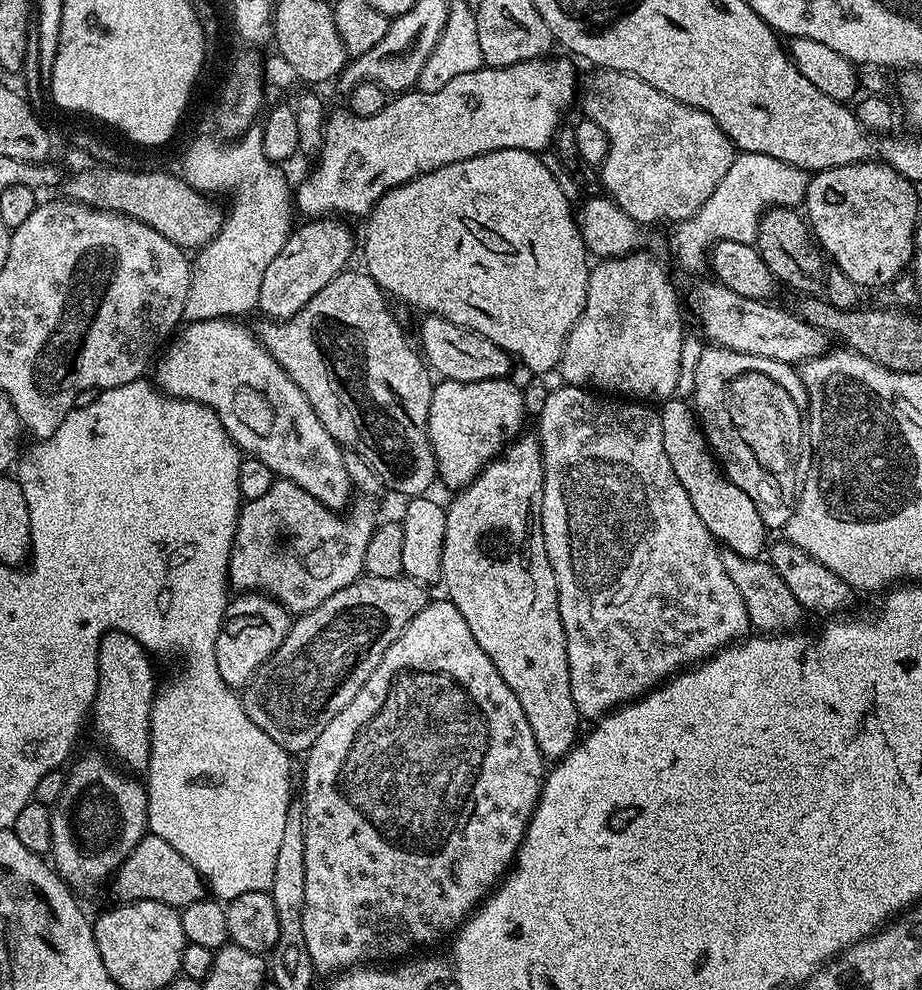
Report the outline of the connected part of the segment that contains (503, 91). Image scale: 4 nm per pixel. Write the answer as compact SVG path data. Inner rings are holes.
M556 54L547 58L518 62L505 68L481 66L470 74L458 74L451 82L446 82L442 90L422 92L409 90L389 99L378 114L369 116L327 117L324 126L324 143L315 161L316 169L305 178L294 192L294 204L297 209L309 212L308 216L320 218L325 214L367 217L377 200L381 200L392 188L402 186L427 172L474 158L494 150L517 148L527 152L543 153L543 148L553 143L561 127L560 119L568 107L573 107L578 96L578 76L573 61L559 60Z

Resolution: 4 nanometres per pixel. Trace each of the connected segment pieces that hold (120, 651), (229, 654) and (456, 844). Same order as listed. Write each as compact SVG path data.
M107 632L100 640L100 649L98 650L98 690L96 691L96 701L92 703L90 713L91 723L96 723L96 732L100 735L102 743L108 747L107 755L121 769L127 770L132 774L140 774L145 771L150 762L151 750L151 708L152 701L158 691L156 684L156 672L152 669L149 653L145 652L144 647L130 634L125 632Z
M246 592L229 599L228 609L224 611L224 621L218 630L218 642L214 642L214 657L217 659L218 671L222 681L226 682L233 690L243 690L256 676L260 667L282 646L290 627L290 613L287 608L276 601L272 596L263 592Z
M447 598L433 599L408 623L406 630L402 630L402 634L393 642L390 650L386 650L386 654L382 658L382 662L378 662L374 674L370 674L370 678L366 678L366 686L362 686L362 690L358 690L358 694L354 694L354 702L350 702L350 706L346 706L346 710L342 710L342 714L338 714L330 722L330 726L326 726L326 730L322 730L322 734L318 734L318 738L312 743L303 760L304 793L302 793L302 799L304 802L304 833L306 834L306 906L302 914L302 930L306 934L306 947L310 950L310 958L314 958L314 966L317 973L320 974L324 974L324 972L339 974L357 966L371 965L373 962L388 962L384 960L396 962L407 957L404 955L407 954L408 948L414 947L415 944L432 944L435 940L442 939L443 936L451 937L460 925L476 911L477 907L483 904L489 892L503 880L509 868L513 867L516 851L520 849L520 843L524 841L528 823L534 814L536 803L540 800L540 791L546 775L544 755L538 750L538 742L534 742L530 722L526 722L526 714L522 714L522 705L518 703L518 698L514 698L514 690L510 690L510 686L506 686L502 674L498 674L498 670L494 666L494 662L490 662L486 650L482 650L478 646L474 634L470 634L470 626L466 626L466 618L462 618L462 614L458 614L458 606L454 606L452 601Z

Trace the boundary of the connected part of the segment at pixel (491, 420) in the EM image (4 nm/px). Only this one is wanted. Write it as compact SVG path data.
M441 379L433 387L430 398L428 437L436 459L436 474L439 483L451 490L467 486L484 468L489 460L495 460L504 449L521 435L524 424L524 396L511 384L511 379L483 380L482 382L458 382Z

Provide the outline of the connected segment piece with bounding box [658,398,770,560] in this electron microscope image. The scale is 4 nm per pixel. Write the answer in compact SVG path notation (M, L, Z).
M680 399L663 401L658 411L662 422L662 446L666 446L666 458L670 458L670 466L674 466L678 482L682 482L682 490L690 494L690 502L698 518L702 518L702 526L706 526L706 530L710 530L712 537L724 548L734 550L734 554L742 554L742 558L754 560L763 557L770 530L762 522L758 506L754 506L749 496L725 476L724 469L708 447L693 405L687 399Z

